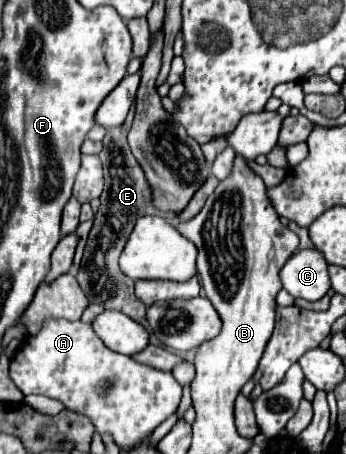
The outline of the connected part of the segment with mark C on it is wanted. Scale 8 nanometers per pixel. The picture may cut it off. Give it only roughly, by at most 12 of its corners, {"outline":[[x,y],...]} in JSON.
{"outline":[[298,250],[280,270],[294,298],[320,300],[328,262],[318,250]]}

